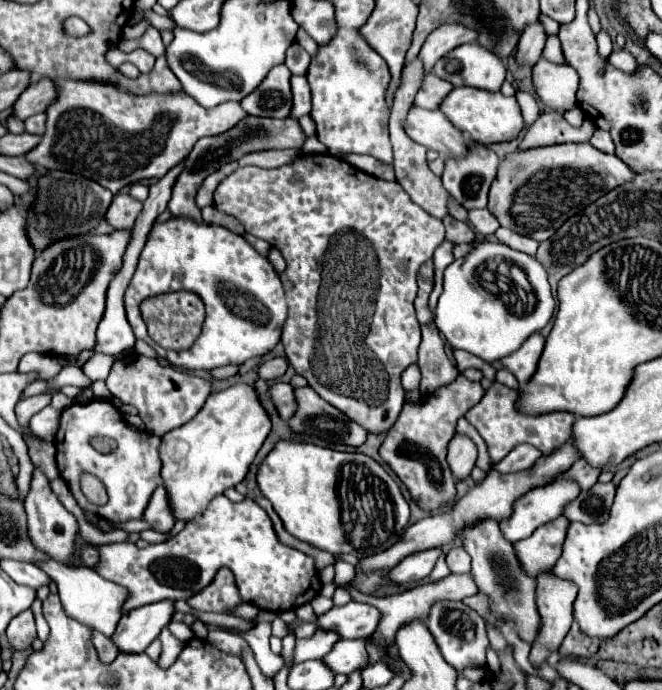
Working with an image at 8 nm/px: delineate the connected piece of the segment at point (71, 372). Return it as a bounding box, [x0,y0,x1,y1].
[47,366,91,394]

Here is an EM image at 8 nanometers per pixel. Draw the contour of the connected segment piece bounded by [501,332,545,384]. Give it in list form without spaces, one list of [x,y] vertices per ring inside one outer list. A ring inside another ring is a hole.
[[[535,332],[525,340],[525,344],[517,352],[513,352],[511,356],[505,356],[501,360],[501,364],[509,372],[513,372],[513,376],[519,380],[519,384],[525,384],[537,368],[543,346],[545,346],[545,336],[541,332]]]

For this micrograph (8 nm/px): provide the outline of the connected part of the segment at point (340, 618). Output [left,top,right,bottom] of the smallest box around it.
[317,600,379,638]

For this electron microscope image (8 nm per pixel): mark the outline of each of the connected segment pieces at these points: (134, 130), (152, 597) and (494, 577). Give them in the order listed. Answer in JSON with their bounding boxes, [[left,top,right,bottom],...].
[[25,78,245,194],[95,494,321,612],[461,518,539,642]]

